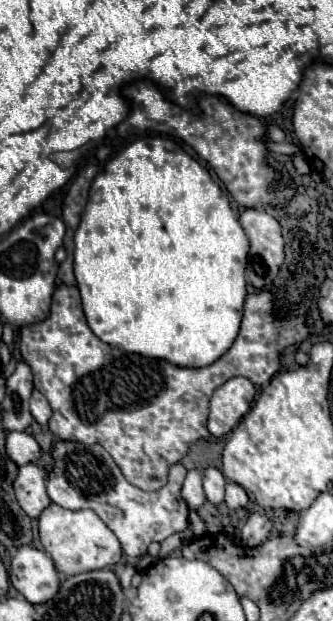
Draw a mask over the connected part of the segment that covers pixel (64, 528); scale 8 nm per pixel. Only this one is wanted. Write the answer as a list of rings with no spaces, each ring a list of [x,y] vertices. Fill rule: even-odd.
[[[51,504],[39,518],[39,540],[45,552],[53,558],[55,568],[67,576],[113,566],[123,556],[117,536],[93,510],[65,510]]]

